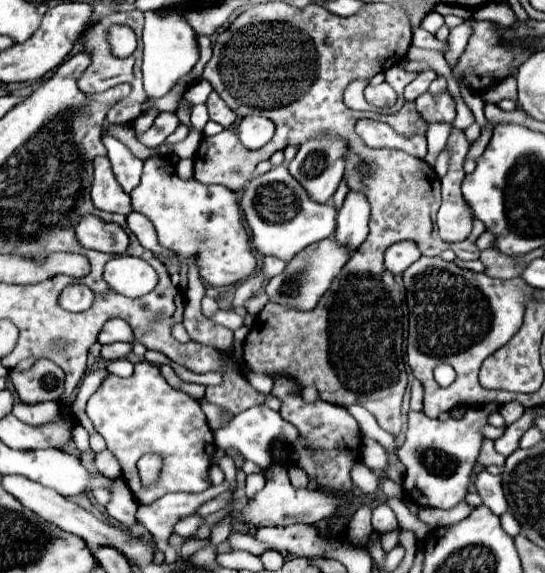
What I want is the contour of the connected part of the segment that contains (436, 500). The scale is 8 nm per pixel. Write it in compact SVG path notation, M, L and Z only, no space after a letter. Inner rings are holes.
M497 405L469 407L463 419L429 419L425 413L409 411L407 439L397 449L399 461L405 465L405 477L411 477L417 489L427 497L429 507L451 509L461 503L467 495L467 485L471 481L471 471L481 449L481 427L487 417L497 411Z

